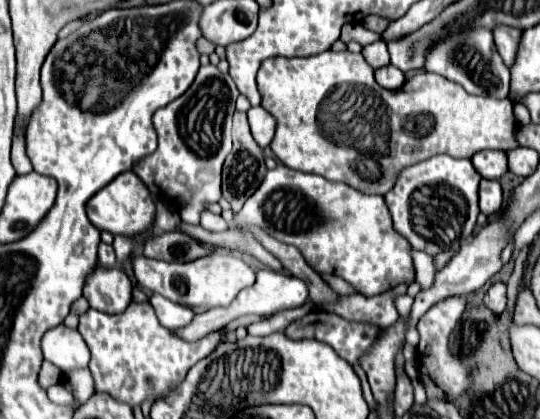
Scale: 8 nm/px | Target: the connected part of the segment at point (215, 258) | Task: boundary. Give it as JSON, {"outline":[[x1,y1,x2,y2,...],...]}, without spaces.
{"outline":[[212,252,192,262,176,262,176,264,152,260,146,256,134,256,132,270,142,288,186,306,194,314,206,312,216,306,228,306,242,288,248,288,254,282,254,270,242,258,230,256,226,252]]}

